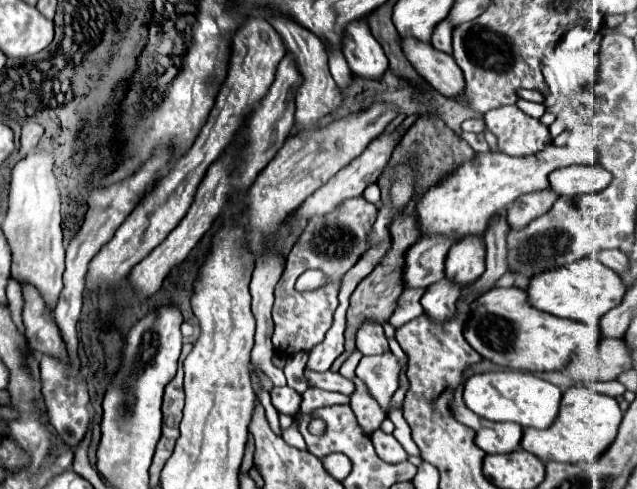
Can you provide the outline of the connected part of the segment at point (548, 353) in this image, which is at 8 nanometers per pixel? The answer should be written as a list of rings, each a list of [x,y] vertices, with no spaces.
[[[492,287],[490,291],[482,293],[474,303],[470,303],[470,315],[464,325],[464,337],[484,359],[492,363],[520,371],[558,371],[568,363],[574,347],[578,347],[584,333],[582,323],[556,319],[556,315],[536,311],[526,303],[526,299],[528,299],[526,291],[518,287]]]

